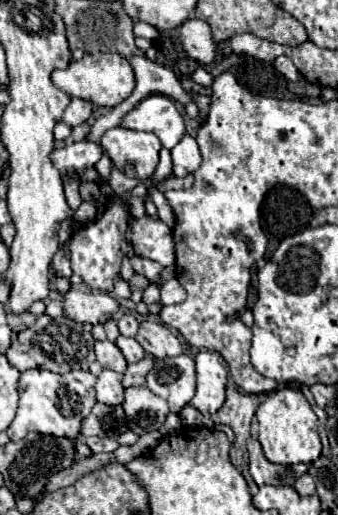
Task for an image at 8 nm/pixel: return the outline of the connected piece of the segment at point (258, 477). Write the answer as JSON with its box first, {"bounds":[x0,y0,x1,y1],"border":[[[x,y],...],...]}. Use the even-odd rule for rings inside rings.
{"bounds":[247,437,295,485],"border":[[[255,437],[247,439],[249,453],[249,473],[257,485],[293,485],[295,473],[287,465],[273,465],[265,459],[261,451],[261,443]]]}

